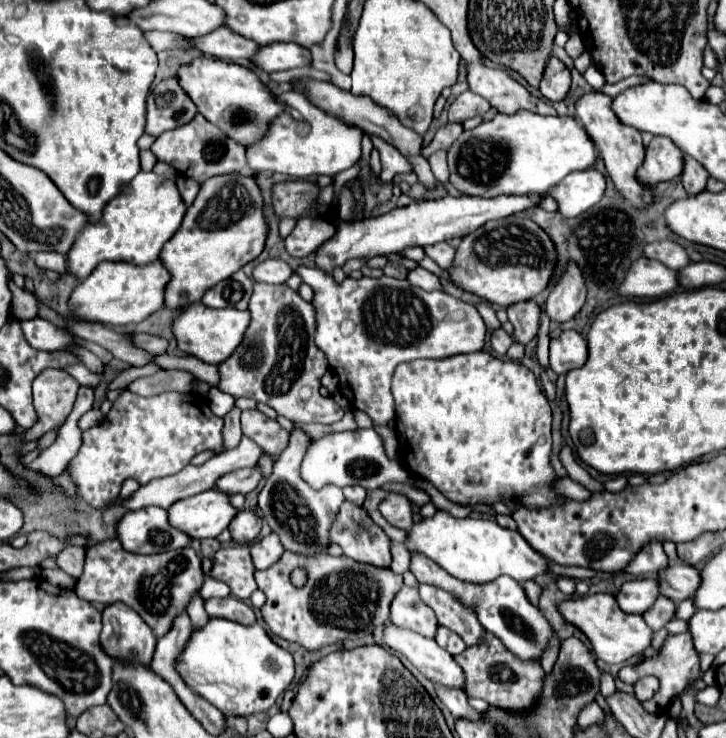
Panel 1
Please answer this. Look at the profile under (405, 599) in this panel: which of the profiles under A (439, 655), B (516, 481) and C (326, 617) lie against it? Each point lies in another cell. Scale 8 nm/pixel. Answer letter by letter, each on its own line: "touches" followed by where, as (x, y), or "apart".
A: touches (410, 630)
B: apart
C: touches (391, 602)

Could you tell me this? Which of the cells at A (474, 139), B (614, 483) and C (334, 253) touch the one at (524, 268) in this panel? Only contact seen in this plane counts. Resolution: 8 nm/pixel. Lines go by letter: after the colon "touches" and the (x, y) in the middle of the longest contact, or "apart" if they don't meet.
A: apart
B: apart
C: touches (489, 221)

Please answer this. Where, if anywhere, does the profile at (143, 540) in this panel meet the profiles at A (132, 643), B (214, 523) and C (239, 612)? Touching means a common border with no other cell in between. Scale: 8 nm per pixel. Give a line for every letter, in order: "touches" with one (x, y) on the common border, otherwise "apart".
A: apart
B: touches (175, 527)
C: apart

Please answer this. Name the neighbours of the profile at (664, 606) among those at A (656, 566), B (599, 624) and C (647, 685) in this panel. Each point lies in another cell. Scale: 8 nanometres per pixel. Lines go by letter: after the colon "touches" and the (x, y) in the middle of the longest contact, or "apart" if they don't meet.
A: apart
B: touches (647, 623)
C: apart

